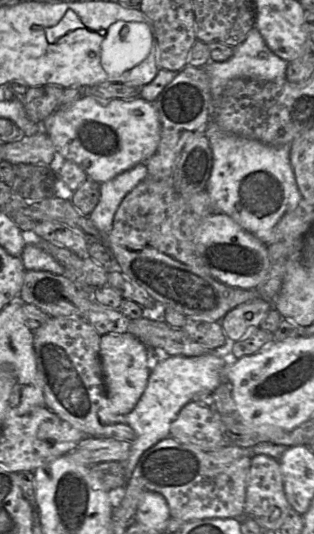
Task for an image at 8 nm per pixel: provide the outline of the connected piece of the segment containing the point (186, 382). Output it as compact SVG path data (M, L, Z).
M213 352L195 357L170 356L162 361L154 361L145 391L134 409L125 415L136 435L131 442L129 458L124 463L125 483L142 454L160 440L169 437L170 425L179 411L192 401L195 395L214 392L225 380L226 366L225 360Z

